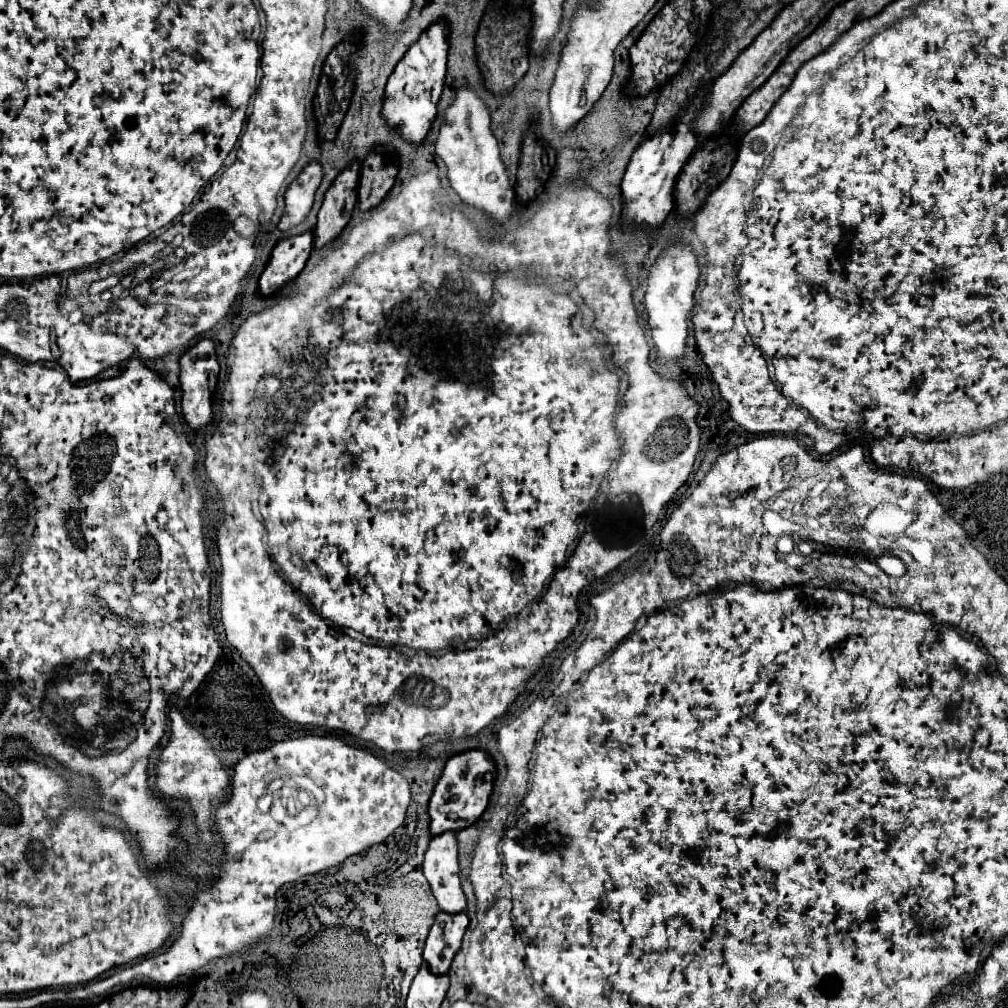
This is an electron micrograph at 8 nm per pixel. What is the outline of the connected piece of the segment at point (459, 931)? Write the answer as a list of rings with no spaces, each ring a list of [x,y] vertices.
[[[440,911],[436,915],[434,925],[426,939],[426,947],[424,947],[424,961],[430,965],[434,973],[438,975],[448,973],[450,963],[460,949],[460,941],[466,927],[468,927],[466,913],[448,915]]]

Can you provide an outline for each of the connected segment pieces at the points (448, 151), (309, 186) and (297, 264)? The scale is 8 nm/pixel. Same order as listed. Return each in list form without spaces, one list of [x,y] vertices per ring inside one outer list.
[[[460,87],[456,91],[454,103],[446,109],[444,123],[440,125],[436,153],[446,163],[450,185],[460,195],[460,199],[486,211],[494,223],[504,223],[512,211],[514,193],[508,183],[490,121],[492,119],[486,103],[470,87]]]
[[[308,163],[308,167],[302,169],[302,173],[290,183],[288,191],[286,191],[286,211],[280,219],[278,229],[286,231],[298,223],[304,221],[304,217],[308,215],[312,201],[314,201],[314,193],[318,189],[322,181],[322,167],[320,163]]]
[[[312,231],[300,233],[296,237],[288,237],[276,243],[272,249],[272,257],[266,263],[264,273],[260,275],[260,293],[270,297],[284,283],[294,279],[306,265],[312,247],[314,247]]]

